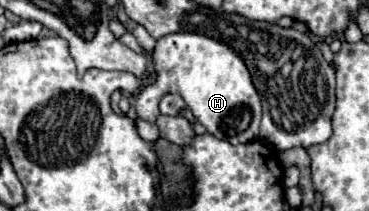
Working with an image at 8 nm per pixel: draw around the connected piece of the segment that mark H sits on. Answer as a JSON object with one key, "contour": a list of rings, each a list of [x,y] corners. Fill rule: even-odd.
{"contour":[[[193,32],[167,34],[163,38],[159,38],[157,44],[155,44],[153,66],[157,70],[155,84],[147,86],[135,100],[135,110],[137,110],[139,118],[143,118],[147,122],[155,122],[159,100],[165,94],[175,92],[175,94],[179,94],[185,100],[185,104],[193,112],[193,116],[215,138],[227,140],[231,144],[245,144],[245,142],[253,142],[253,140],[259,138],[259,122],[261,122],[261,100],[259,100],[259,94],[257,94],[257,90],[255,90],[255,86],[251,82],[251,74],[249,74],[247,66],[243,64],[243,60],[227,44],[217,42],[213,38],[207,38],[203,34],[193,34]]]}

